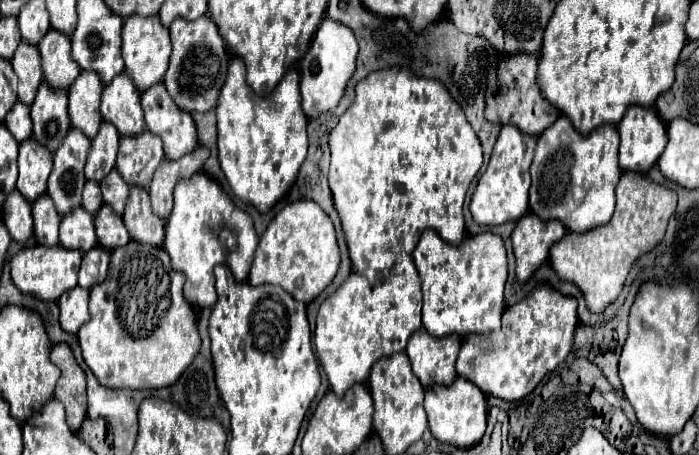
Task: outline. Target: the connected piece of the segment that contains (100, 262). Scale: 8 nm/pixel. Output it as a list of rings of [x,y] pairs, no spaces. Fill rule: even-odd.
[[[99,245],[83,253],[83,263],[79,269],[79,285],[85,289],[91,289],[95,283],[101,283],[101,279],[107,277],[109,257],[111,257],[109,251],[105,251]]]

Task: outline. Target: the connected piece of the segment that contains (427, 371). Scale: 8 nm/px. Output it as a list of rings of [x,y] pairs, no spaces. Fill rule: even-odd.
[[[419,329],[409,337],[405,353],[421,385],[431,387],[453,383],[453,379],[457,377],[455,359],[459,347],[459,335],[445,335],[445,339],[437,339],[429,335],[425,329]]]

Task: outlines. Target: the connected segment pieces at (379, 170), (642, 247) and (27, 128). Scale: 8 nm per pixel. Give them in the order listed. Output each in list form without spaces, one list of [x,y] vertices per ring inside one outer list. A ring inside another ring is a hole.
[[[397,67],[371,73],[357,85],[351,107],[339,117],[337,127],[331,131],[329,147],[329,185],[335,209],[341,217],[353,271],[369,279],[369,283],[385,279],[395,259],[403,253],[413,253],[425,229],[435,229],[441,239],[453,245],[465,239],[463,199],[471,181],[481,171],[483,151],[465,113],[439,81],[417,77]]]
[[[623,171],[617,185],[617,207],[613,219],[607,225],[595,227],[587,233],[567,231],[567,235],[551,247],[549,263],[559,279],[571,281],[581,289],[591,311],[603,313],[605,307],[611,305],[621,293],[633,263],[661,243],[675,207],[677,193],[673,189],[651,181],[643,173]]]
[[[17,101],[11,111],[7,113],[5,125],[9,127],[9,131],[15,135],[15,139],[21,143],[25,139],[29,139],[33,135],[33,125],[31,125],[31,115],[29,115],[29,107],[21,101]]]

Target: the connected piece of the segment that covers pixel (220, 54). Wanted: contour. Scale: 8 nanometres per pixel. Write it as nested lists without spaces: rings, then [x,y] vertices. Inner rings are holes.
[[[203,15],[195,21],[175,19],[171,23],[169,31],[171,31],[173,53],[171,53],[169,69],[165,73],[163,83],[165,83],[171,99],[177,103],[177,107],[181,107],[187,113],[193,113],[193,111],[205,113],[217,105],[219,91],[227,77],[229,59],[227,59],[225,41],[221,39],[221,35],[209,15]]]

